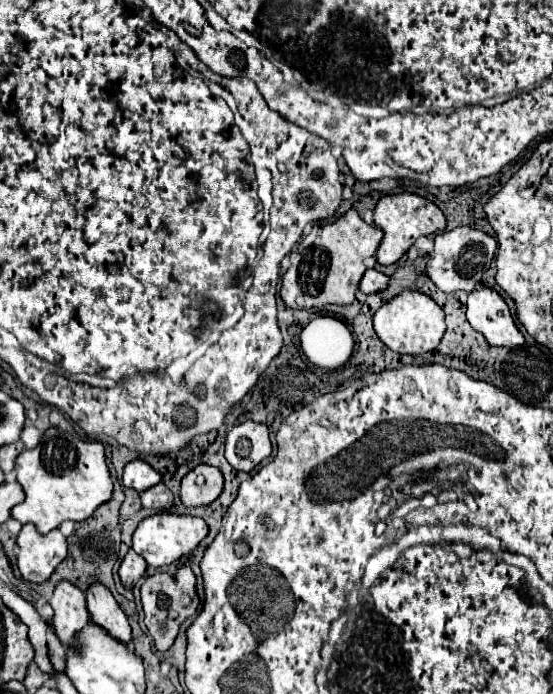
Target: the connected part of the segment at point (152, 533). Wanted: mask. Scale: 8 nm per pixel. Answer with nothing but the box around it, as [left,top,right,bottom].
[133,512,207,568]

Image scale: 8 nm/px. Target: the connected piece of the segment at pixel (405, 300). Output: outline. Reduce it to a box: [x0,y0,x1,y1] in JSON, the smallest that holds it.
[373,290,445,356]

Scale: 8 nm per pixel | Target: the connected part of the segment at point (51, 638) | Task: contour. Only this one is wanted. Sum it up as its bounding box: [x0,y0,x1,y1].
[47,628,67,672]

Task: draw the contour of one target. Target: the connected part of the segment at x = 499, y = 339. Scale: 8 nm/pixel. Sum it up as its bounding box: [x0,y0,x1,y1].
[467,286,525,348]

